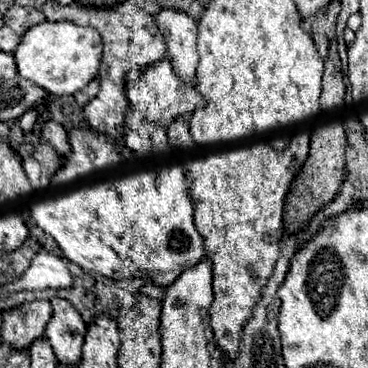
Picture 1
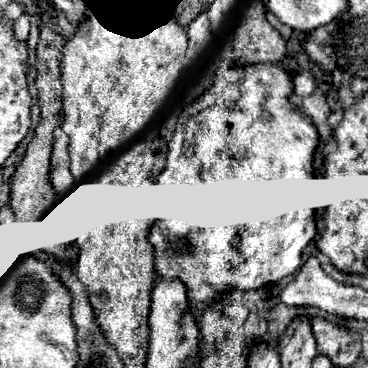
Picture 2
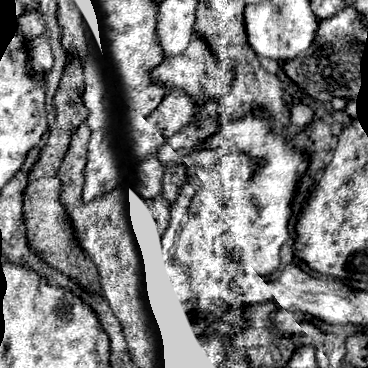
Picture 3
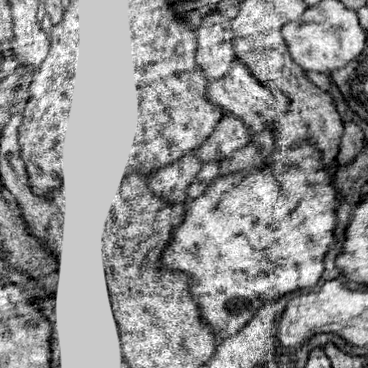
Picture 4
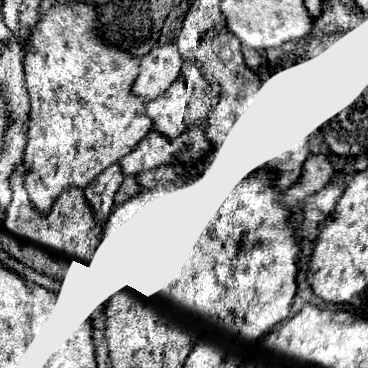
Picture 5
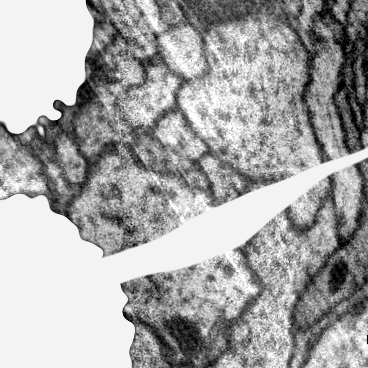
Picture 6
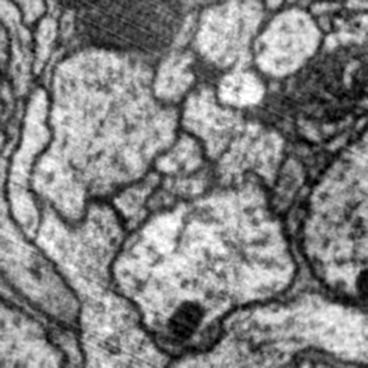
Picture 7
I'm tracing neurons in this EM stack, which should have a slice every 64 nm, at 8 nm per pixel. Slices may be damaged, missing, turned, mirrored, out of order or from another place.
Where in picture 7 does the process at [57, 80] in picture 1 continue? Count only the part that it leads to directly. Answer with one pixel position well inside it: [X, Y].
[292, 39]

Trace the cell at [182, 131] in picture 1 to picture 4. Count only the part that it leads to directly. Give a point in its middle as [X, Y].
[233, 134]

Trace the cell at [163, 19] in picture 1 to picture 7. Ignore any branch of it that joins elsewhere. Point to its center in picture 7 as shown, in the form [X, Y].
[174, 77]

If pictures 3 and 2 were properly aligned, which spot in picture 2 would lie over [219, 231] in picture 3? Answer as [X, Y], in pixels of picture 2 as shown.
[213, 173]

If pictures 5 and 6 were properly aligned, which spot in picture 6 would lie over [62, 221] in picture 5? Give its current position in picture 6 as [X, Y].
[281, 232]

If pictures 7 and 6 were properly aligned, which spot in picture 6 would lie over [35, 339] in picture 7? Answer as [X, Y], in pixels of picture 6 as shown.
[337, 350]

